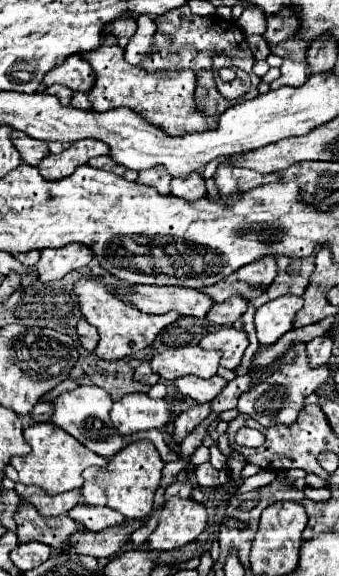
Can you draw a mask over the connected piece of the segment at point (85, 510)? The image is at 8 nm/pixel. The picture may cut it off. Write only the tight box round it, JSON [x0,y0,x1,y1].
[69,504,125,532]

